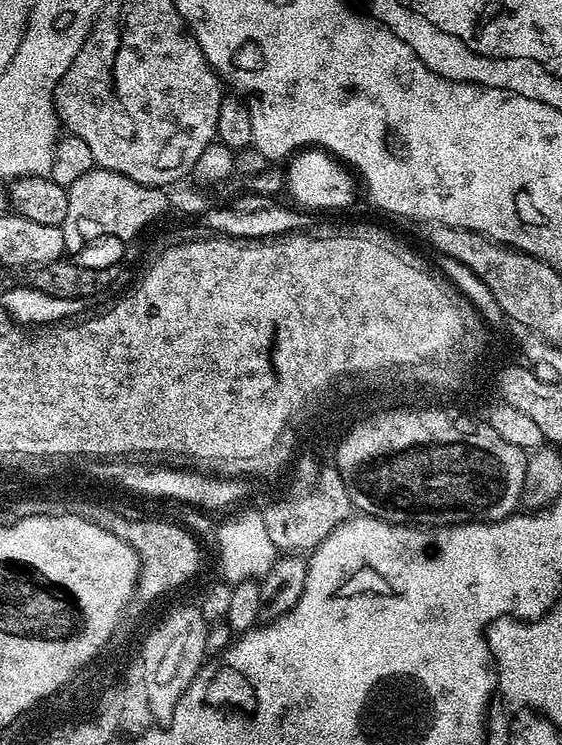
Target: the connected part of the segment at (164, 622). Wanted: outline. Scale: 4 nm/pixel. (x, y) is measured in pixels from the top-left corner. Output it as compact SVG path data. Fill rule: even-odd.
M184 604L181 608L172 608L148 633L142 638L140 647L144 649L144 668L148 668L148 700L152 703L148 707L148 716L156 722L171 721L172 715L176 712L176 704L186 694L190 682L198 674L198 670L203 668L206 663L206 636L209 627L209 621L204 616L199 607Z

